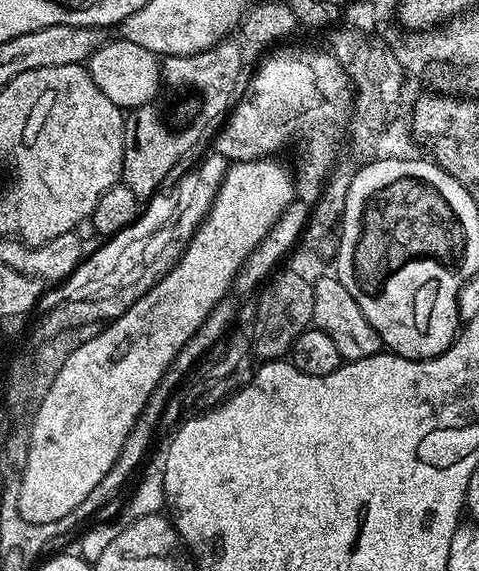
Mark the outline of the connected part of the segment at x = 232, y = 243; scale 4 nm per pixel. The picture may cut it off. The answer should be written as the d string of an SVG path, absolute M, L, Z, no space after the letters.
M246 161L244 163L231 163L229 165L229 170L223 179L223 184L220 186L220 190L214 200L214 205L211 207L209 214L206 215L206 219L199 225L193 239L181 253L180 256L183 256L179 258L178 265L163 280L155 279L153 281L155 284L150 289L147 287L137 297L139 300L135 304L133 301L122 316L118 316L117 319L111 321L106 327L103 327L96 338L84 342L79 348L70 348L62 363L57 365L58 373L55 374L54 381L48 387L48 392L44 395L43 401L40 402L39 408L35 410L29 427L29 447L24 452L24 455L26 455L26 465L21 465L20 479L17 481L17 502L19 504L20 515L32 523L52 523L55 525L59 523L64 515L76 509L76 506L80 505L80 502L83 502L84 498L88 498L88 494L95 489L96 485L107 475L112 466L118 463L118 457L122 454L128 434L134 429L134 423L138 421L138 416L142 413L142 408L146 405L147 400L150 399L154 389L163 380L166 369L174 363L174 358L177 356L178 351L182 347L189 345L197 337L200 325L206 321L206 317L214 311L216 305L222 302L222 299L226 296L226 291L228 293L231 291L234 277L237 276L239 268L242 267L242 263L246 260L246 256L270 233L271 226L281 218L282 213L286 211L288 206L295 203L295 200L295 185L291 182L291 179L287 179L285 174L270 165L269 161Z

